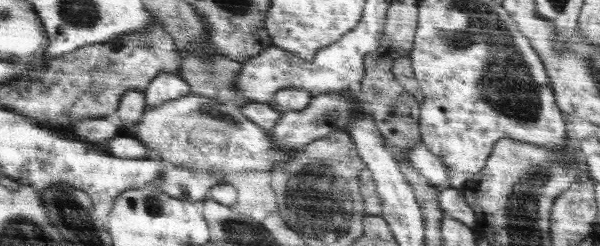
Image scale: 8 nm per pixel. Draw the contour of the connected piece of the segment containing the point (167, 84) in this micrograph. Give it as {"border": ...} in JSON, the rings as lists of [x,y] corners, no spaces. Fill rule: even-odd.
{"border":[[[158,73],[143,92],[146,106],[158,106],[163,102],[191,93],[190,85],[177,73]]]}

